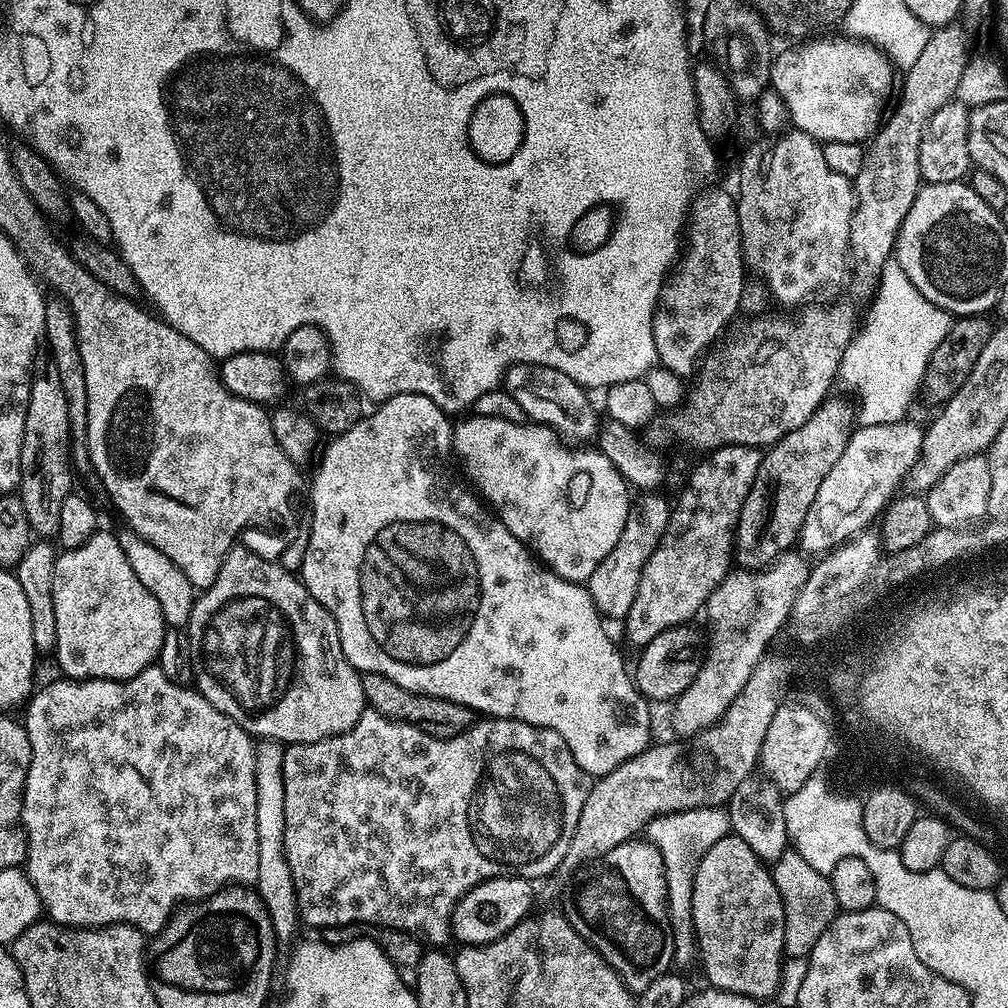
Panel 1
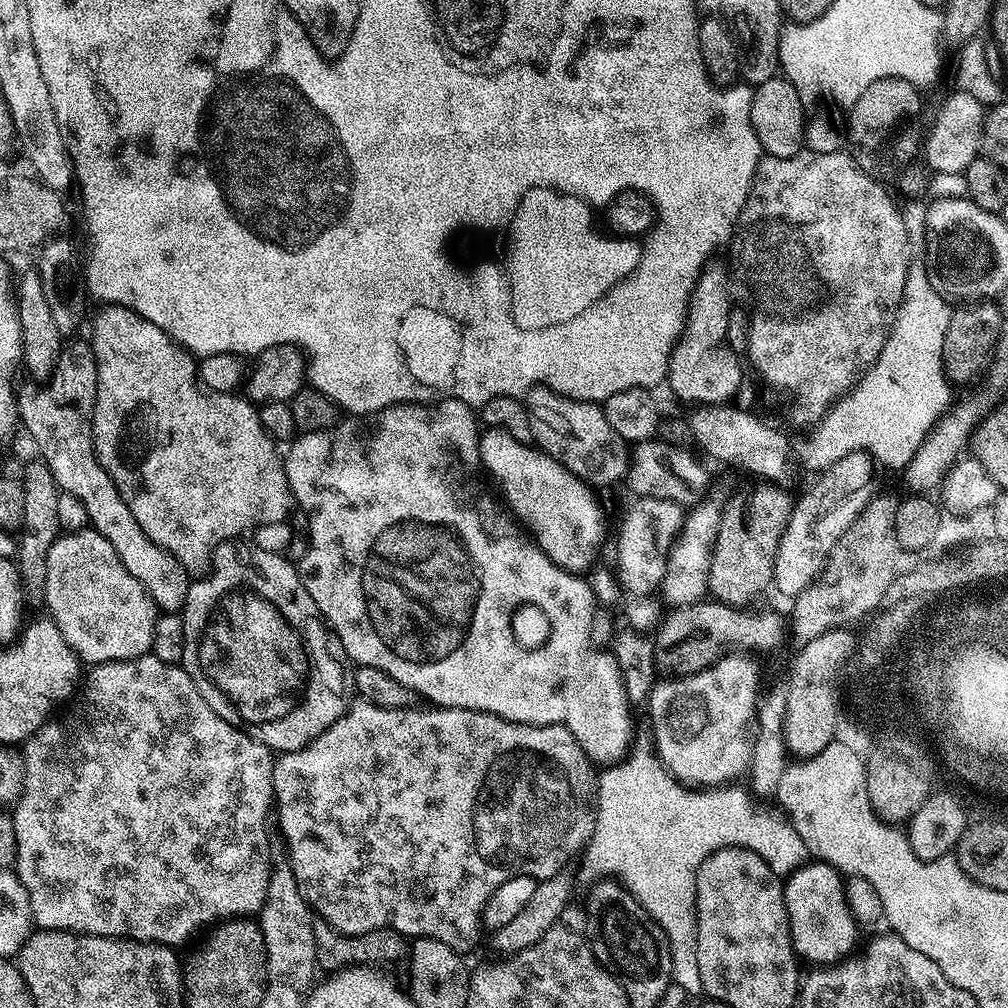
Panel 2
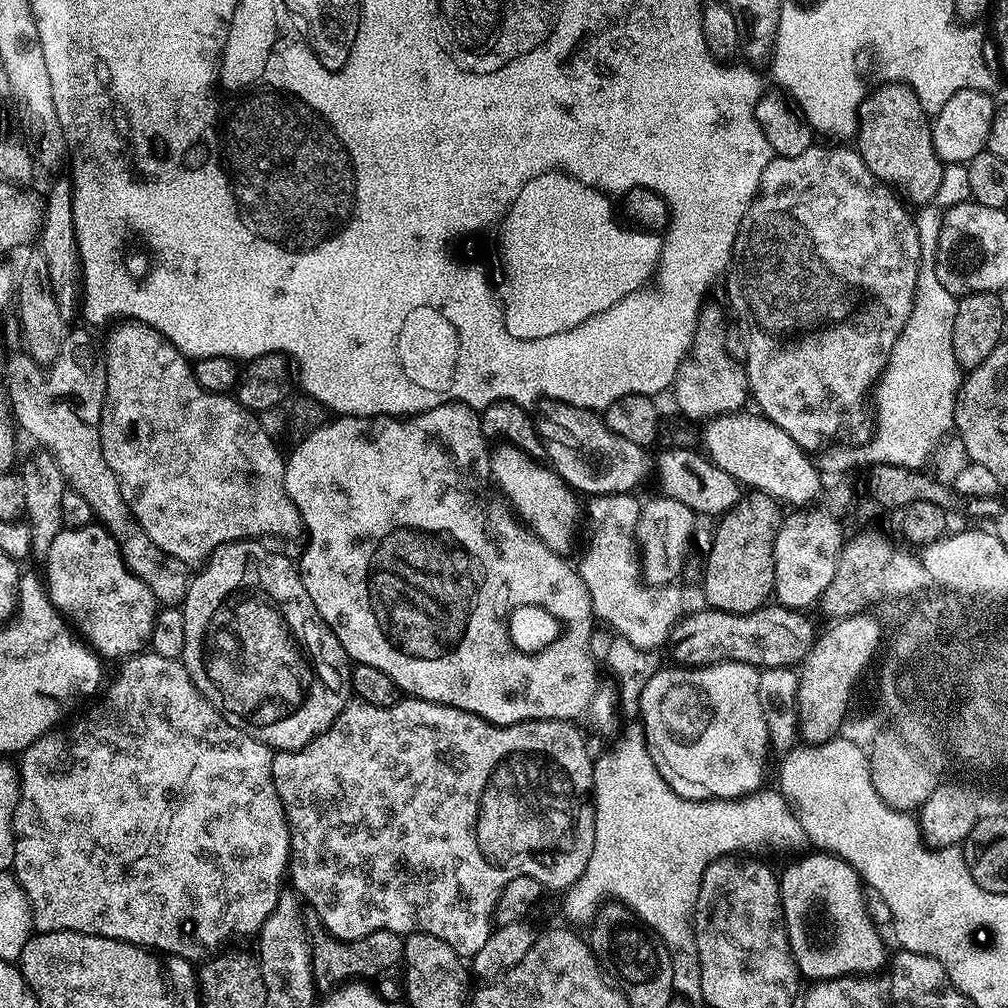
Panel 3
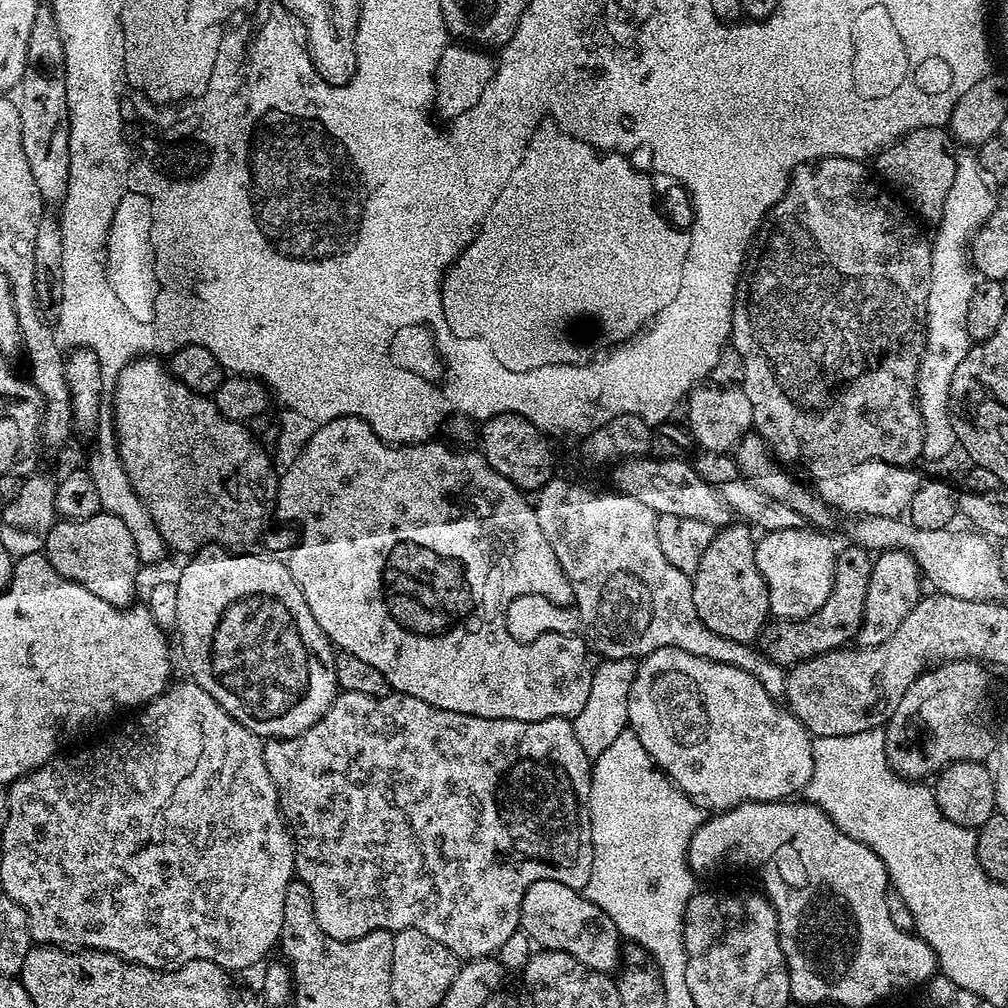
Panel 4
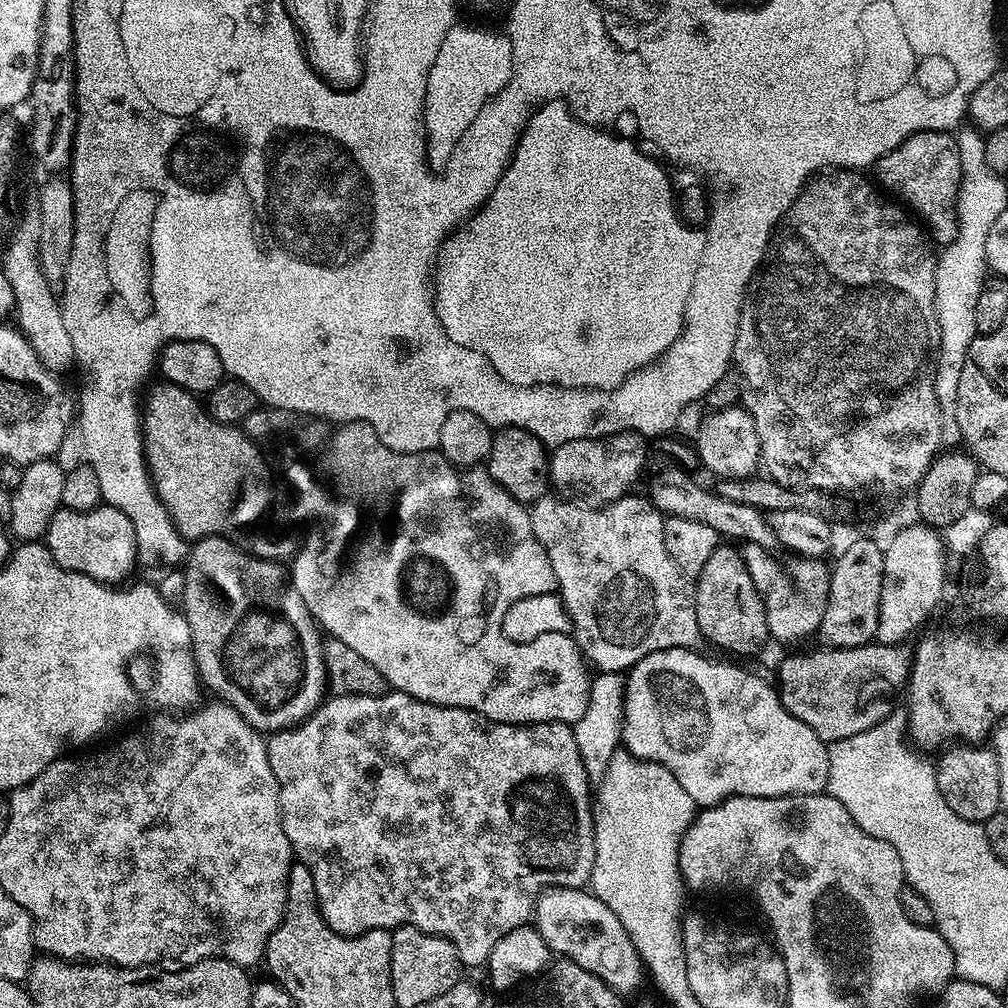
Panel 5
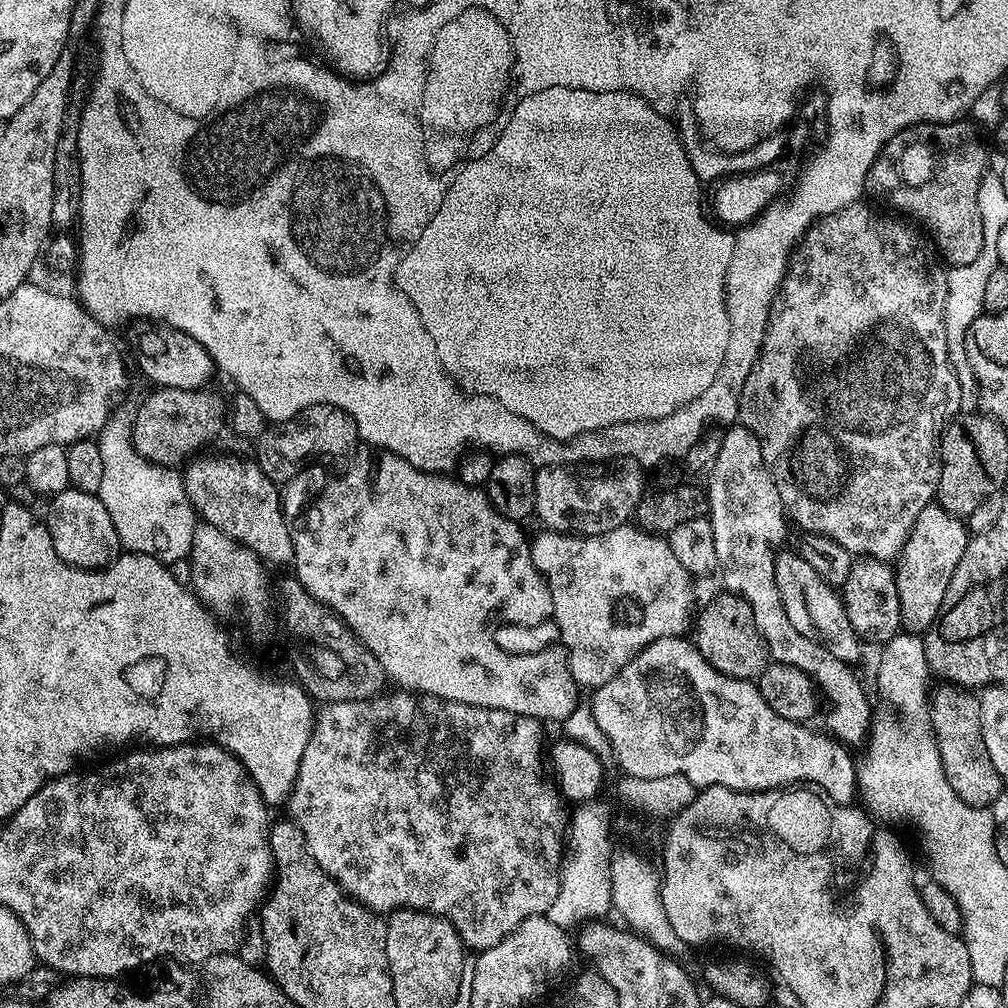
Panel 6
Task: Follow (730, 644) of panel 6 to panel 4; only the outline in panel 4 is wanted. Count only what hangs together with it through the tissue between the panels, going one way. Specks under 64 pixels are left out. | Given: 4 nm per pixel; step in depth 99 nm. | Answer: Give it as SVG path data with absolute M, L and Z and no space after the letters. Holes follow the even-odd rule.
M733 522L727 528L721 528L710 542L706 554L702 554L702 562L695 576L691 577L694 594L694 610L698 610L698 618L714 634L738 644L746 644L756 639L765 631L764 619L769 619L768 587L758 570L756 561L757 537L752 536L753 529L744 522Z

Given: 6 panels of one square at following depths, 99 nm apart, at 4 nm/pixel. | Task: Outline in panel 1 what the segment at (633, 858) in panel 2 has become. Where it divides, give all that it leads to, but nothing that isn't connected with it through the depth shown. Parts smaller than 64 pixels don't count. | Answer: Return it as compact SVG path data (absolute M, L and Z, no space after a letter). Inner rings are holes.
M723 807L688 808L684 811L666 812L655 816L646 825L647 839L660 852L664 860L664 881L668 887L668 917L674 938L672 963L677 969L695 965L698 960L696 931L692 917L692 876L698 862L722 837L729 835L728 816ZM795 850L781 852L770 871L784 903L785 957L806 958L812 953L814 942L818 942L822 930L826 930L828 923L838 914L832 881L825 873L814 870L814 866L810 866L810 862Z

